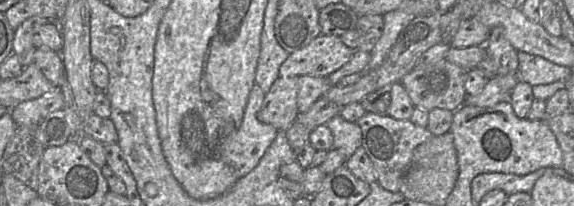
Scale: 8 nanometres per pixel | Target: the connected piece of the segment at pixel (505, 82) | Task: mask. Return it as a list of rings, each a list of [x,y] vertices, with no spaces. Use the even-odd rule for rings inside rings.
[[[518,72],[515,75],[496,76],[487,80],[480,93],[472,96],[467,95],[465,104],[487,108],[502,101],[510,102],[510,94],[518,81]]]

